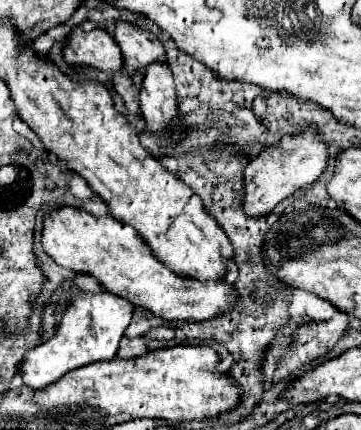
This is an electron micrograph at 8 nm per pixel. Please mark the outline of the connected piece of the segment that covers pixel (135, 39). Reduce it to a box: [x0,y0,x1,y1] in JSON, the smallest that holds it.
[115,20,165,76]

